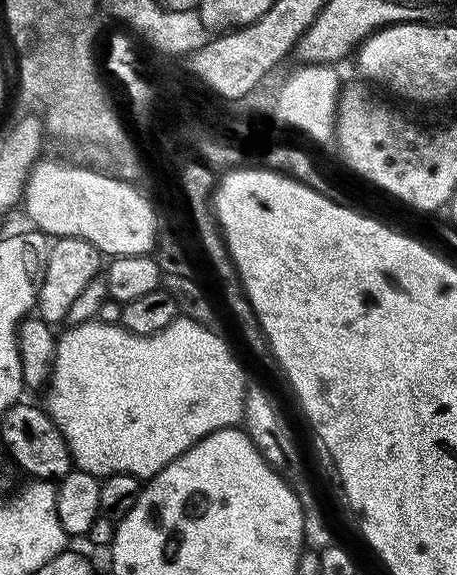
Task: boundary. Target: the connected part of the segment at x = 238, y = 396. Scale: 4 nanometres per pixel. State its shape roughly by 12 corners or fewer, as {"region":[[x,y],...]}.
{"region":[[207,324],[56,338],[46,411],[81,472],[147,482],[244,419]]}

